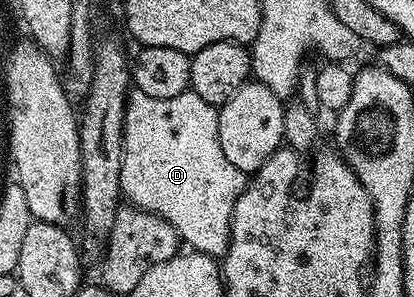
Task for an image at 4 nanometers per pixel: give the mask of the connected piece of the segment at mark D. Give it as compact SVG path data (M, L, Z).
M144 91L130 92L129 102L125 104L121 195L133 208L169 221L178 238L189 244L186 246L190 250L221 259L229 249L229 228L235 203L245 190L247 181L244 176L235 175L231 163L227 163L223 147L215 143L214 126L201 122L201 109L203 103L192 91L174 97L152 97Z

